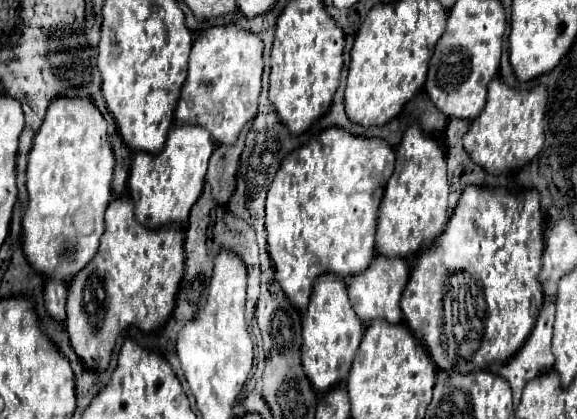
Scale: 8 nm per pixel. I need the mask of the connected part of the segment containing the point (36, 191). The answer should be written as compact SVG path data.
M55 98L47 108L45 120L35 134L35 142L27 164L27 192L29 202L21 218L21 244L25 260L33 266L37 274L51 280L63 280L71 284L73 278L95 258L99 240L105 232L103 214L113 200L111 180L113 180L113 150L107 138L107 122L95 104L87 98Z

